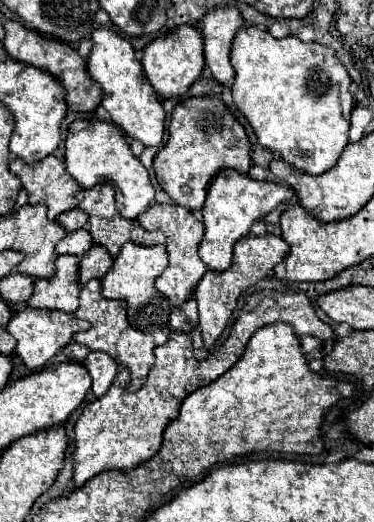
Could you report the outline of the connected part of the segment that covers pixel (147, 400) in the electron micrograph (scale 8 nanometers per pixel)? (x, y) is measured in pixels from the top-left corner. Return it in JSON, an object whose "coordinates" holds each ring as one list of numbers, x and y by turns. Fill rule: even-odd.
{"coordinates":[[260,291,246,297,246,305,240,317,236,319,236,323,232,325,226,343,220,345,218,351,214,351,204,361,194,359,192,341,186,333,172,333,164,345,156,347,154,351,156,361,144,385,136,393,126,391,130,373,126,369,120,369,110,387,110,393,106,393,106,397,92,401,82,411,74,427,74,453,72,453,74,489,80,489,88,479,96,477,102,471,108,471,108,469,128,471,152,459,160,449,164,427,168,425,170,419,178,417,178,409,182,401,196,389,216,381,222,373,226,373,240,359,250,337,260,327,272,325,272,323,288,323,298,333,298,337,312,335,312,337,318,337,320,341,326,341,326,339,334,339,336,335,328,323,318,319,312,301,302,291,300,293]]}

